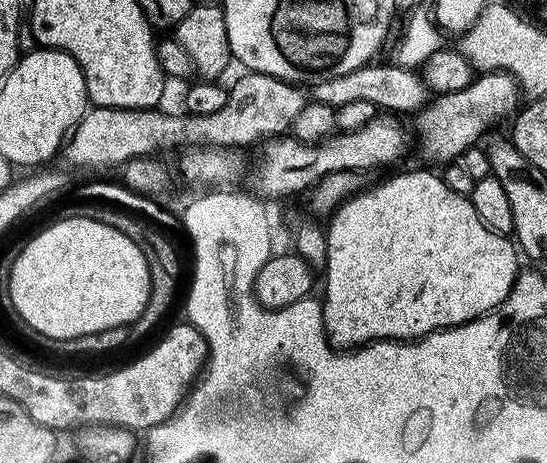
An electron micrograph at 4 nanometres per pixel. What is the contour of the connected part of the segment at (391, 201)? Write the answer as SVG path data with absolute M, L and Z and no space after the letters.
M410 170L407 174L394 174L383 180L379 186L371 190L359 189L357 193L346 199L333 214L329 215L330 226L326 231L326 298L322 302L323 328L330 345L339 351L346 352L351 348L365 346L379 340L417 340L437 330L447 330L450 326L463 326L474 318L489 314L498 309L498 305L510 294L517 280L519 251L515 243L507 235L492 232L476 216L476 208L472 208L469 197L465 194L452 192L448 184L437 173L429 174L426 170Z

